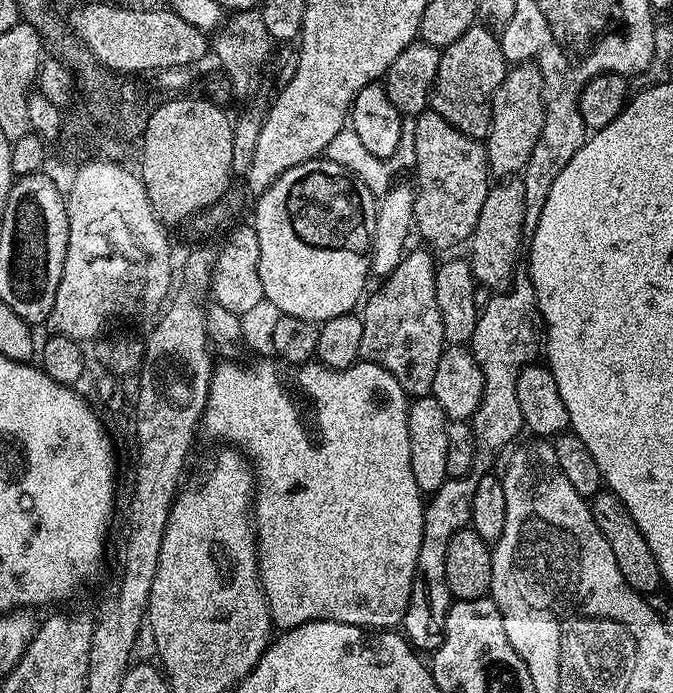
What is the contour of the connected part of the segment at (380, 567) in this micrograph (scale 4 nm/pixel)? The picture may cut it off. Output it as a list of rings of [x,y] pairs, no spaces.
[[[279,359],[256,360],[253,364],[236,364],[240,362],[220,362],[212,370],[212,381],[208,390],[208,404],[204,407],[204,419],[202,421],[202,432],[212,440],[220,440],[225,445],[231,446],[244,453],[248,457],[254,469],[254,531],[256,534],[256,566],[260,569],[260,584],[264,587],[264,597],[268,599],[268,609],[272,615],[273,625],[277,629],[287,630],[297,628],[306,622],[315,620],[333,620],[343,624],[353,624],[365,630],[392,630],[403,625],[404,615],[410,602],[412,593],[412,583],[416,573],[416,563],[418,562],[418,550],[422,546],[422,526],[424,525],[425,497],[420,491],[418,482],[414,482],[414,470],[410,470],[410,430],[408,429],[408,406],[410,397],[408,393],[398,386],[398,378],[390,374],[382,366],[369,364],[367,362],[357,362],[343,370],[338,368],[328,368],[319,362],[309,362],[306,364],[285,364]]]

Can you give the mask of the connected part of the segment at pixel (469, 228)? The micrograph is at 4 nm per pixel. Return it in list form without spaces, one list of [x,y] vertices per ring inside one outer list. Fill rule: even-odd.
[[[425,110],[415,117],[415,121],[416,201],[412,215],[415,231],[420,231],[421,238],[433,244],[428,245],[433,249],[452,248],[463,240],[464,243],[471,241],[490,187],[488,149],[481,141],[454,130],[454,126],[437,112]]]

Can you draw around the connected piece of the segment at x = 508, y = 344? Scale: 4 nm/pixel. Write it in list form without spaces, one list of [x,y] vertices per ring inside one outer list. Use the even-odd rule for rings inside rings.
[[[517,271],[508,290],[493,295],[487,306],[479,309],[470,351],[480,364],[484,383],[482,398],[470,417],[476,455],[482,465],[490,463],[492,456],[498,455],[504,447],[507,449],[513,443],[511,440],[525,431],[522,409],[518,406],[518,374],[542,352],[540,307],[527,271]]]

